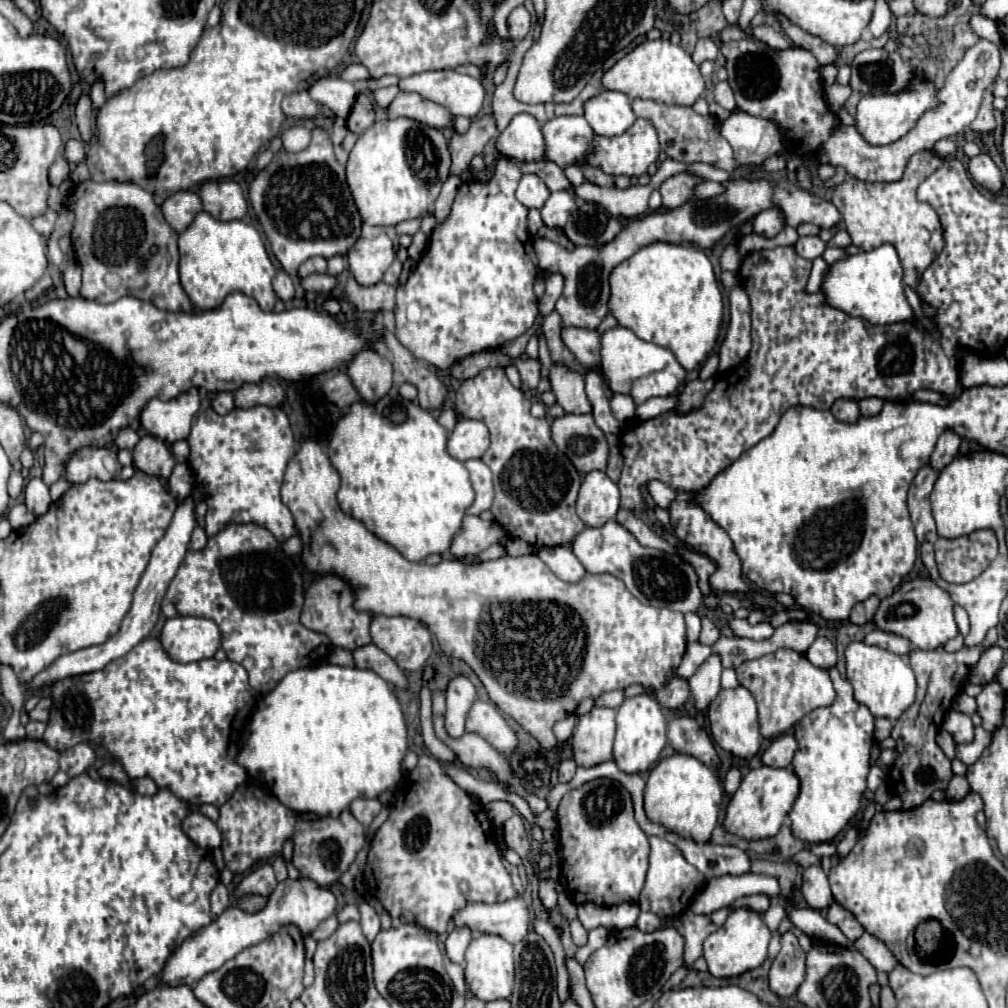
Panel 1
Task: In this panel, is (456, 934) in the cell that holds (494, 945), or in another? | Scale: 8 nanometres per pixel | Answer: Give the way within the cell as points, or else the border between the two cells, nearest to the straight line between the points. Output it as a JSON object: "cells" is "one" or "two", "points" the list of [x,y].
{"cells":"two","points":[[463,966],[467,948],[469,947],[469,944],[472,942],[472,937],[474,935]]}

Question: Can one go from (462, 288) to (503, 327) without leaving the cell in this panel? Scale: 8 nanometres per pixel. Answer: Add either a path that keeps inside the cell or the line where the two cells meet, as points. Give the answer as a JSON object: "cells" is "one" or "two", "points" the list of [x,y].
{"cells":"one","points":[[478,291],[480,322]]}

